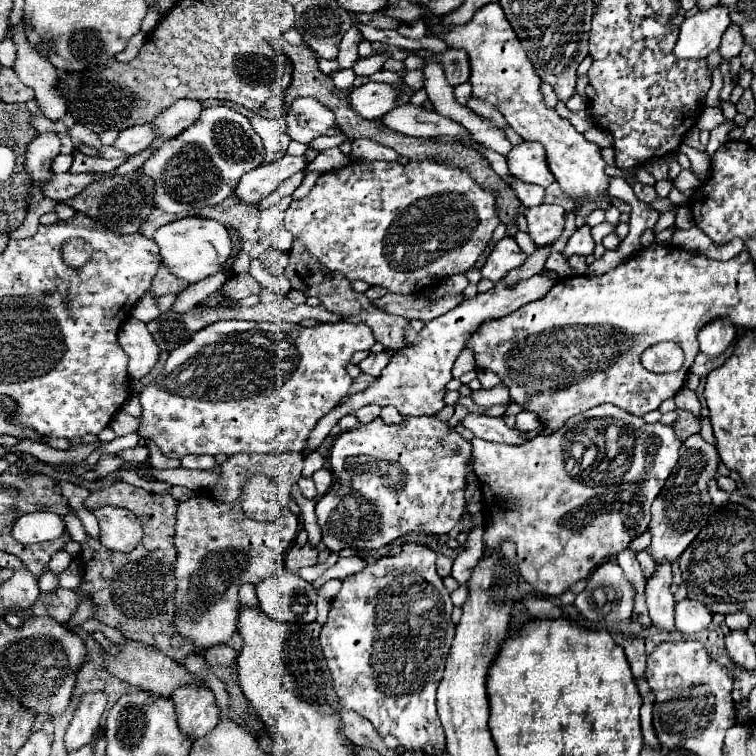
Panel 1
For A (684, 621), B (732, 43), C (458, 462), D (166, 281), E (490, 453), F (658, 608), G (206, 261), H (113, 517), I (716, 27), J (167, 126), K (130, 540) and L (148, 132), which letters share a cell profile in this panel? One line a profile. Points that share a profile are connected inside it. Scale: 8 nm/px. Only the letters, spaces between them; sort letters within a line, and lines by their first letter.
A
B
C
D
E
F
G
H K
I
J
L

